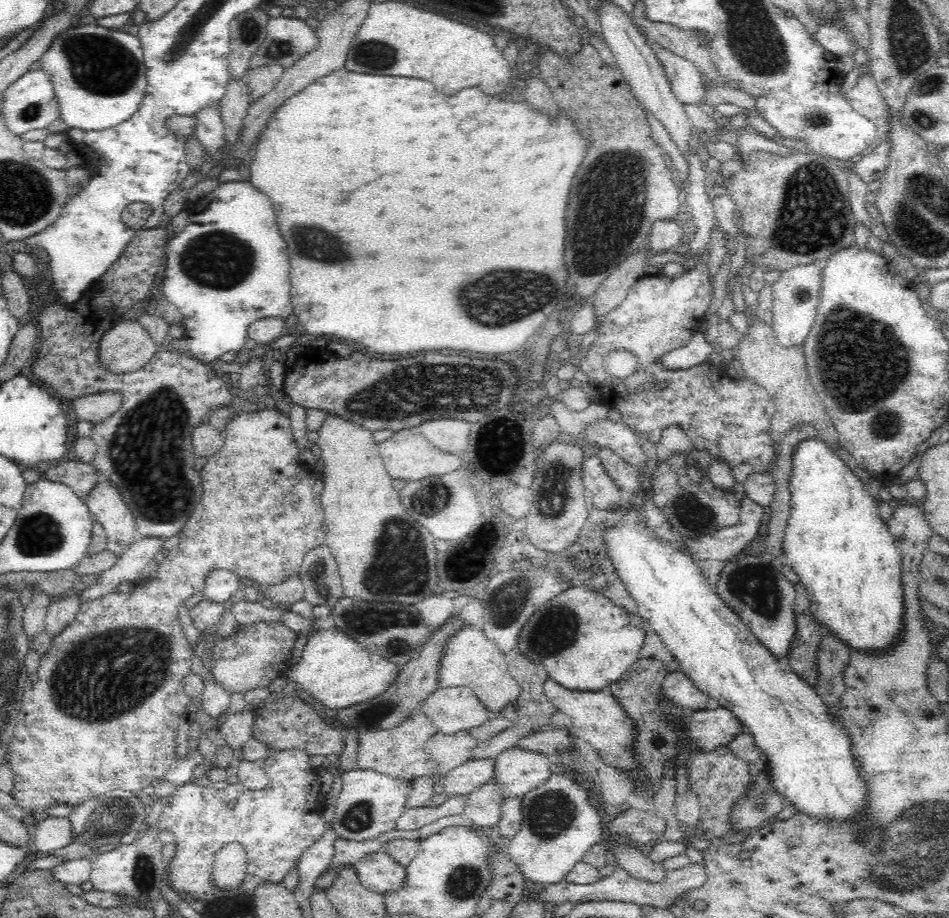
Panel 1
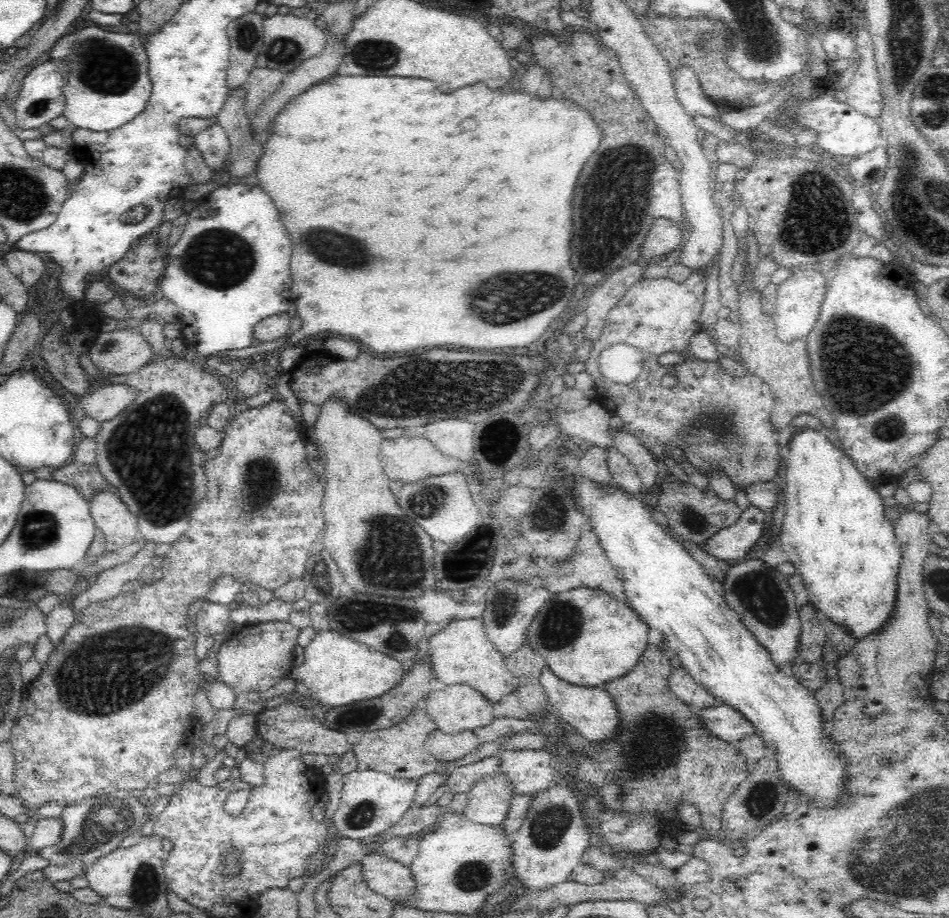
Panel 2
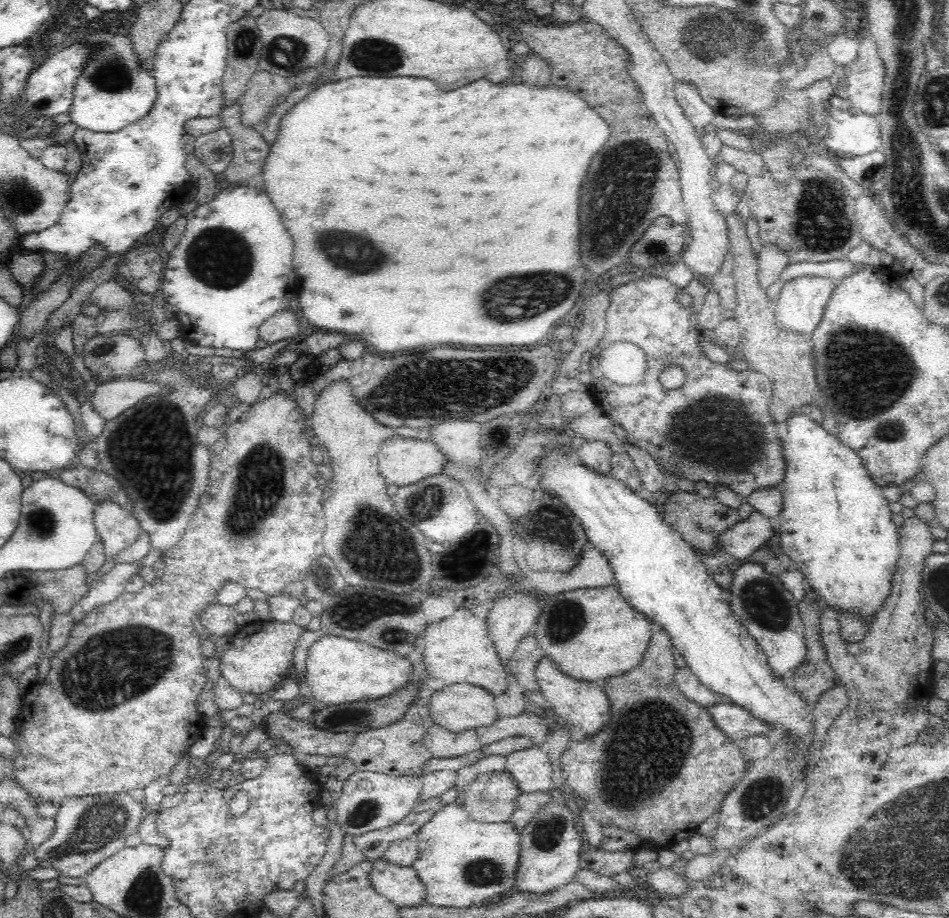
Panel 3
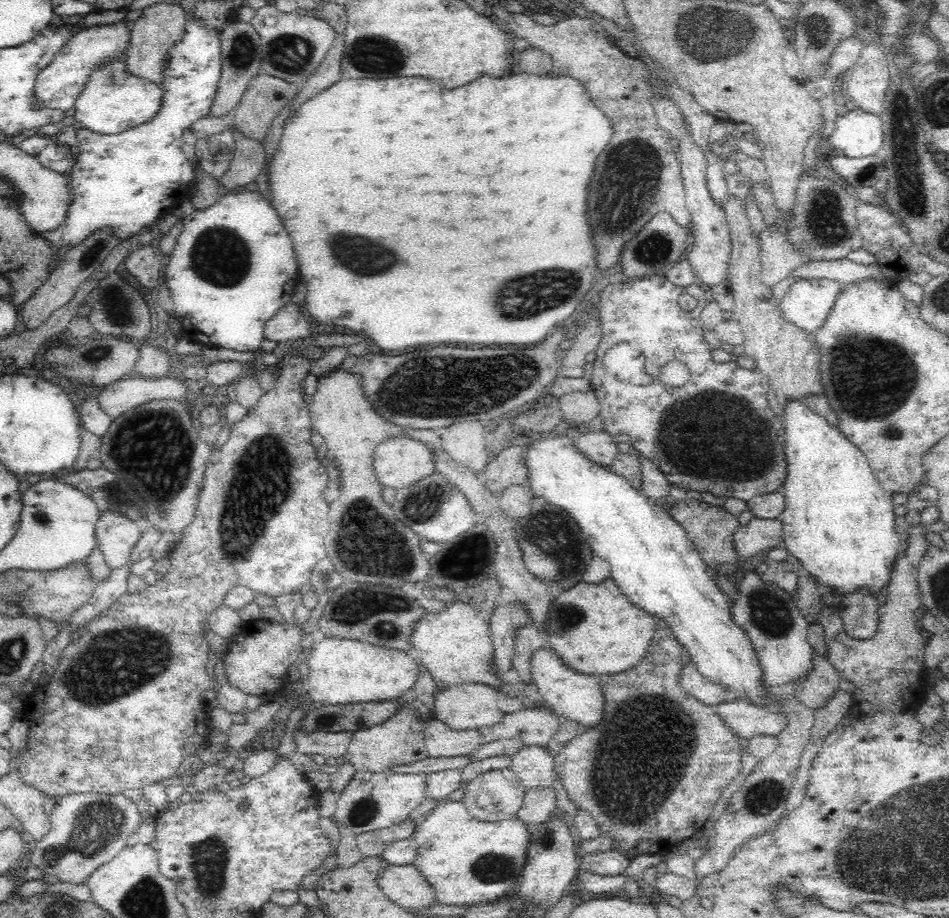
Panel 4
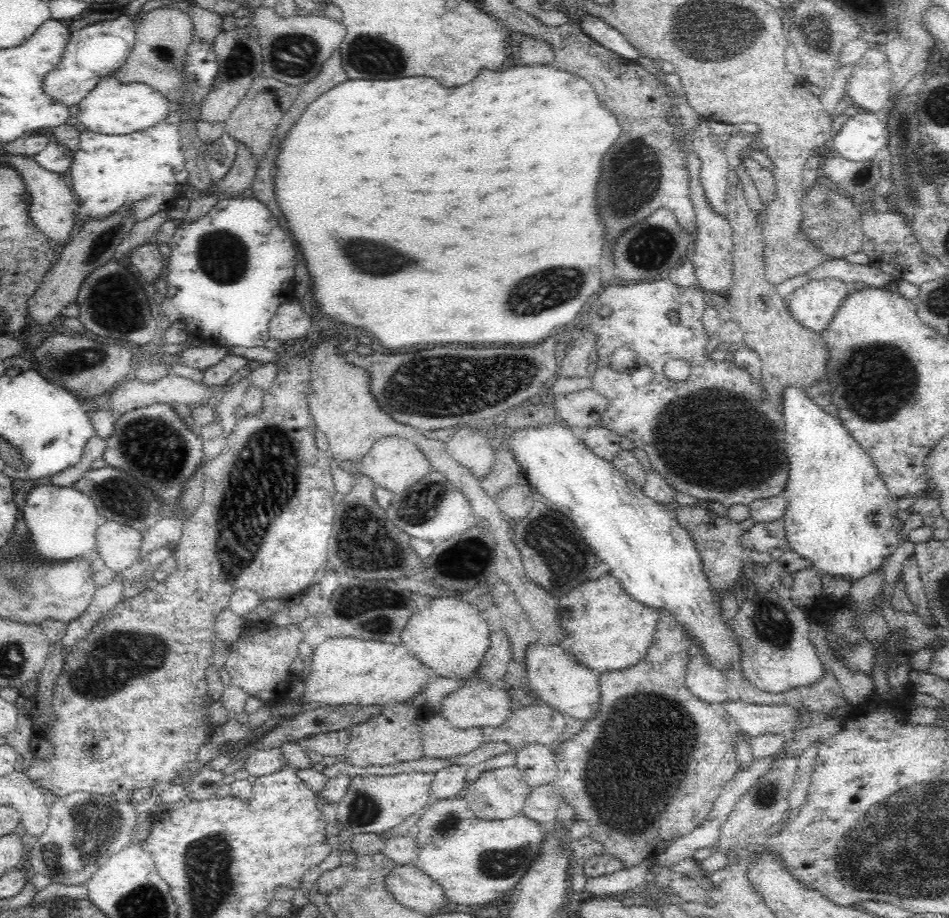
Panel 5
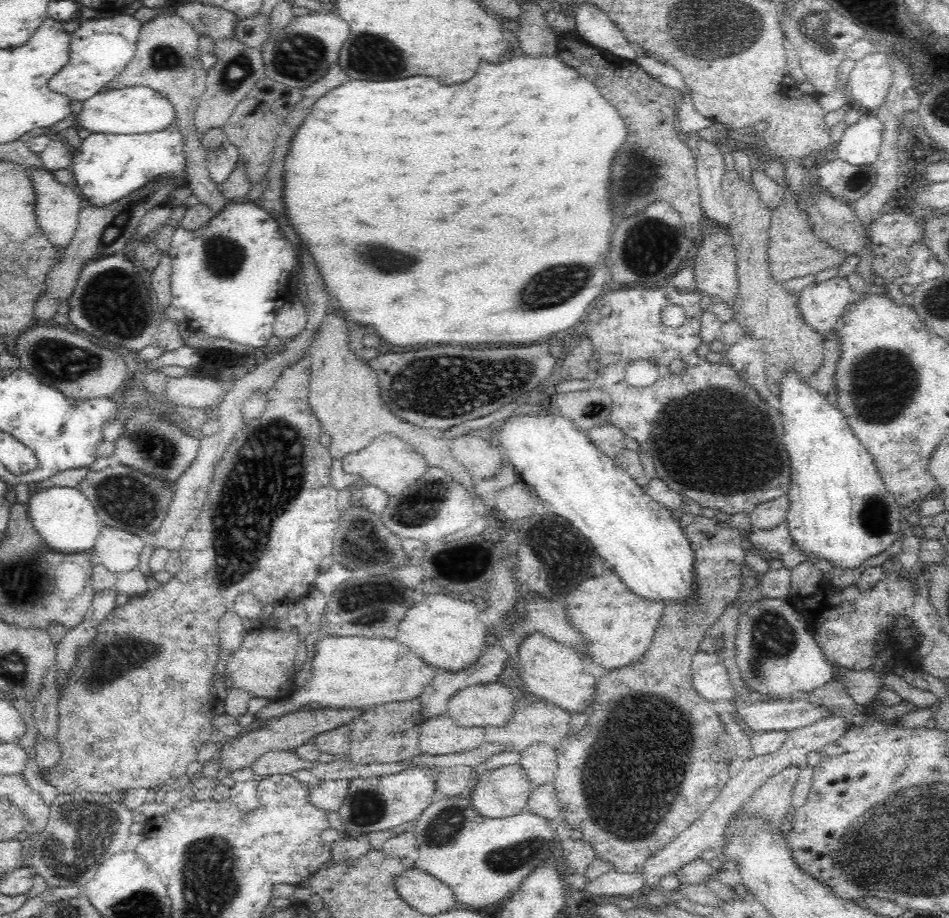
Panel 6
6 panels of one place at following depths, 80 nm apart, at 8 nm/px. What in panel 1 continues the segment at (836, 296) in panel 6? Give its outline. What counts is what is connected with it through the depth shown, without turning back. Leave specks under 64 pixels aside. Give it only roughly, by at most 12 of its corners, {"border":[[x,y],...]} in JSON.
{"border":[[793,266],[773,285],[778,345],[803,345],[817,317],[821,270]]}

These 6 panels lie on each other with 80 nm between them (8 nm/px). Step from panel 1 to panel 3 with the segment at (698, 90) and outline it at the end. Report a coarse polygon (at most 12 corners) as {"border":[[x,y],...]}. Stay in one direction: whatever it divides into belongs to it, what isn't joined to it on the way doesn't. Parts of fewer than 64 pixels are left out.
{"border":[[677,83],[674,98],[701,140],[714,111],[690,83]]}

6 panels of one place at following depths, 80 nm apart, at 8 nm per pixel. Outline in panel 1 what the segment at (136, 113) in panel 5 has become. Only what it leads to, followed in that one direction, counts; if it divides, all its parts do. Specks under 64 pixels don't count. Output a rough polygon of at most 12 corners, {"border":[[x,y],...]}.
{"border":[[59,34],[37,60],[69,129],[108,130],[147,93],[137,36]]}

